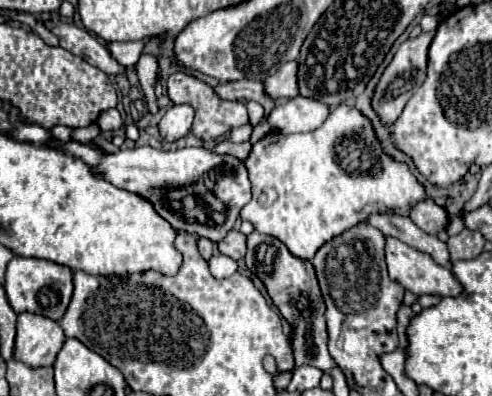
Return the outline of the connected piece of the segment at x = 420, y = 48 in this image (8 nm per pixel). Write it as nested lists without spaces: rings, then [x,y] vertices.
[[[435,30],[433,32],[421,32],[417,38],[411,38],[411,40],[405,40],[395,58],[391,60],[391,64],[387,66],[387,70],[383,72],[377,88],[375,88],[375,96],[373,96],[373,108],[377,110],[377,114],[381,116],[381,120],[385,124],[393,124],[399,114],[403,112],[407,100],[413,96],[413,92],[417,92],[417,88],[425,82],[425,76],[427,76],[427,62],[429,62],[429,44],[435,36]]]

